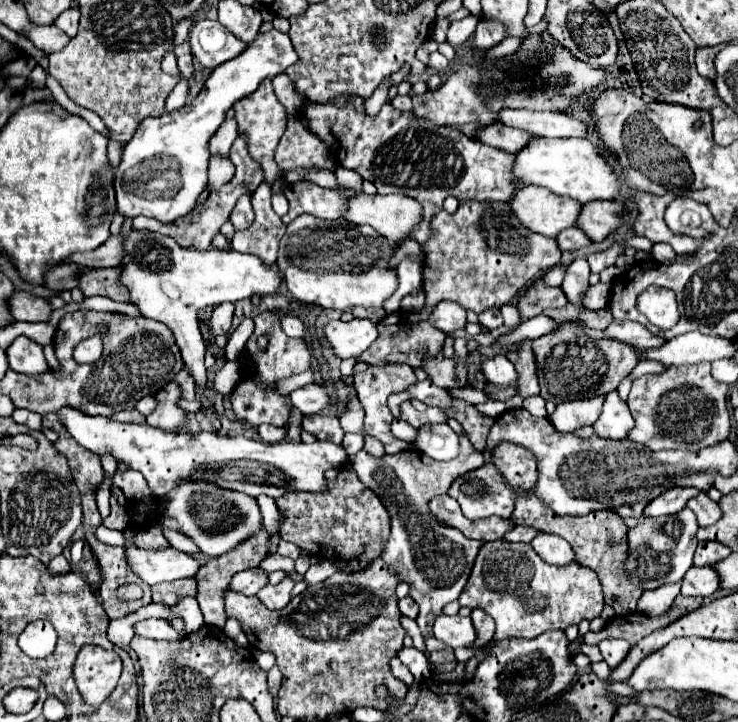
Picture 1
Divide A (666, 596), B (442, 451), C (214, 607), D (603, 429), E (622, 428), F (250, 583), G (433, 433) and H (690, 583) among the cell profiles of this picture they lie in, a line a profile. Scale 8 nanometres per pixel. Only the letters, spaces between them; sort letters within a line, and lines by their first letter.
A
B G
C
D E
F
H

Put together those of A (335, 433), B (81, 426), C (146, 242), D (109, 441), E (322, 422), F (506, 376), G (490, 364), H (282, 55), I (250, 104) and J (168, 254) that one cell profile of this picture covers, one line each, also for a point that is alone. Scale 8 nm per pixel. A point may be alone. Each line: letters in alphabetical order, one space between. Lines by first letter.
A E
B D
C J
F G
H
I

